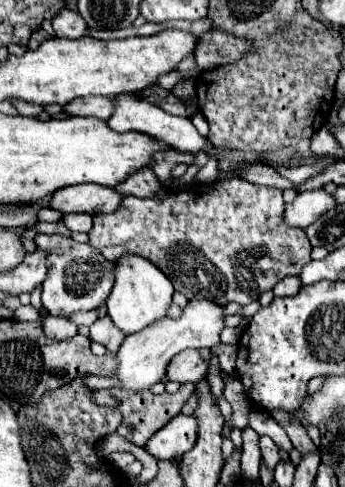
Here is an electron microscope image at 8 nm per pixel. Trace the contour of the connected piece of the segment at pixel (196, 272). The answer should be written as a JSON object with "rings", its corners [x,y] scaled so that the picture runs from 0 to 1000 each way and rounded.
{"rings":[[[713,368],[626,372],[609,380],[568,376],[516,392],[475,388],[452,409],[359,405],[336,433],[272,441],[272,462],[255,474],[255,499],[313,536],[336,536],[354,520],[423,528],[499,577],[504,593],[545,614],[603,614],[632,626],[719,626],[742,618],[759,598],[794,593],[794,585],[829,565],[864,565],[875,548],[899,540],[904,503],[893,499],[881,470],[835,466],[812,450],[817,433],[817,392],[794,384],[736,380]]]}

